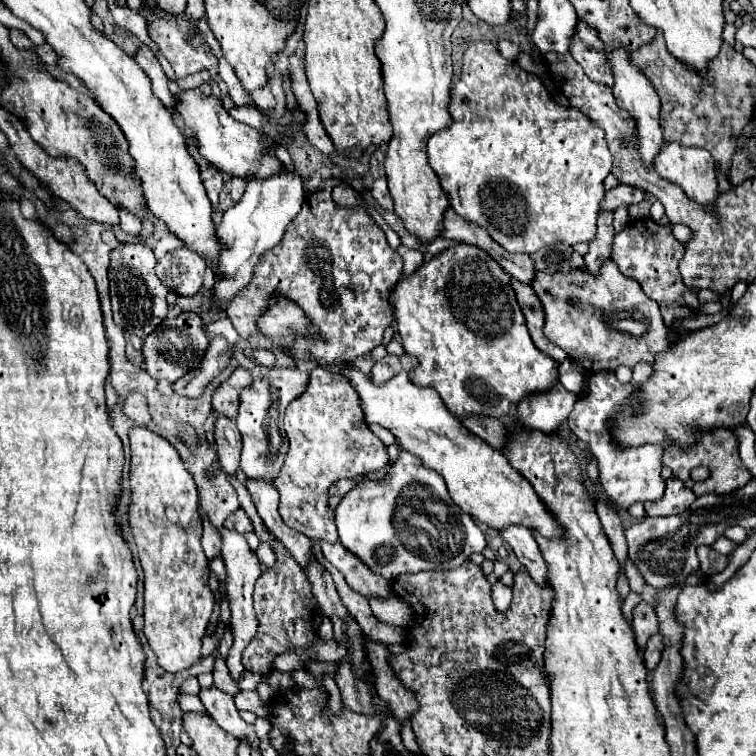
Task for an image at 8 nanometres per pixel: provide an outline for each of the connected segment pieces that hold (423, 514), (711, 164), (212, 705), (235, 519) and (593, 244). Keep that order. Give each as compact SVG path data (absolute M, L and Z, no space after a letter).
M403 450L401 458L391 466L391 472L383 480L357 484L343 496L335 512L341 544L347 546L347 550L355 552L355 556L359 556L371 570L387 580L393 580L395 576L405 572L457 568L473 552L481 552L487 546L481 528L451 500L443 478L433 470L427 470L417 458L407 456L407 452Z
M665 142L659 150L659 154L655 156L653 166L659 176L681 186L689 198L695 198L695 202L699 202L703 206L711 206L711 202L715 202L715 198L719 194L717 180L715 180L715 160L705 148L681 146L679 142Z
M211 686L211 688L201 688L199 698L207 710L207 714L229 734L243 738L247 736L251 740L251 746L255 746L255 750L259 750L259 740L255 736L255 728L253 724L247 724L245 720L241 720L239 710L233 704L233 696L221 692L219 688Z
M239 508L237 512L233 512L233 514L225 520L225 528L229 528L229 530L237 530L239 534L253 532L253 524L251 524L249 516L243 512L243 508Z
M599 212L597 218L597 236L589 242L589 252L583 256L585 266L591 274L599 272L601 260L611 258L611 242L613 242L613 212Z

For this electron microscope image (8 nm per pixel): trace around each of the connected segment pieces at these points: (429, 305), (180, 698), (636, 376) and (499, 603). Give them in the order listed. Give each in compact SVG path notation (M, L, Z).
M461 242L431 260L425 260L411 276L405 276L395 284L389 294L389 304L393 308L405 352L419 360L411 380L417 386L437 390L443 404L455 416L485 414L503 418L515 410L523 394L545 390L545 386L557 382L557 364L535 348L527 332L523 312L511 288L511 276L485 250L473 244Z
M177 694L177 702L179 702L179 706L181 706L181 710L183 712L205 712L203 710L203 706L201 706L201 702L199 702L199 698L197 696L193 696L193 694Z
M639 362L633 368L633 376L631 382L637 385L642 384L648 380L648 378L652 375L652 372L652 367L649 364L645 362Z
M501 580L493 584L493 604L499 610L507 610L507 606L511 604L511 588L505 586Z

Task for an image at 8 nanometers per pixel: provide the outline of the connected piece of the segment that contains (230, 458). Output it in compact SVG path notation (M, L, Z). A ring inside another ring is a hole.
M217 416L215 420L215 446L217 446L217 458L221 468L227 474L235 474L239 468L239 450L241 450L241 438L235 422L225 416Z

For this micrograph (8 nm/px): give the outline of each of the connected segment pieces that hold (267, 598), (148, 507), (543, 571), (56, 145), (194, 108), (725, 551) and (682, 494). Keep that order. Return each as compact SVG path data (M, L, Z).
M279 540L271 544L271 550L275 552L275 566L257 580L253 592L253 608L259 620L259 634L245 648L241 660L247 672L261 676L273 672L275 656L311 646L321 626L321 614L315 596L311 594L311 584L307 584L307 574L303 574L303 568L291 558L287 548Z
M133 428L131 440L131 508L129 524L145 572L145 636L159 666L181 672L201 658L201 640L213 614L215 598L207 584L209 566L201 548L199 496L177 450L159 434Z
M507 526L499 530L501 538L511 546L517 560L525 566L525 570L539 582L539 586L547 586L547 564L543 562L543 556L539 554L539 546L533 540L533 534L525 526Z
M21 70L15 80L9 80L9 88L3 90L1 104L27 124L31 138L47 152L51 152L53 156L77 158L109 202L127 208L139 218L147 216L143 190L139 190L139 182L131 178L127 140L123 138L117 122L111 120L109 114L99 110L93 98L51 76L47 70Z
M185 90L175 98L175 114L183 122L183 132L193 134L195 144L205 160L217 164L223 172L241 178L247 174L275 174L275 170L279 170L281 162L273 154L259 156L259 152L265 150L265 146L259 142L259 130L233 120L219 98L205 96L201 90Z
M722 536L713 545L712 548L723 555L730 555L736 548L737 544Z
M671 476L667 480L667 488L661 500L657 502L647 502L645 512L647 516L673 516L673 514L683 514L695 500L695 494L691 488L687 488L679 478Z

